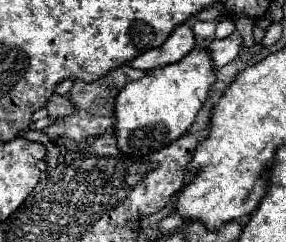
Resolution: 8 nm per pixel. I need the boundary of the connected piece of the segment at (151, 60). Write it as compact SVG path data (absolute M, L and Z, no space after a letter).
M182 24L170 34L170 38L160 48L140 54L138 58L134 58L130 62L130 66L138 68L138 70L154 70L154 68L162 68L162 66L180 62L194 48L194 44L196 44L196 40L194 40L190 26Z

